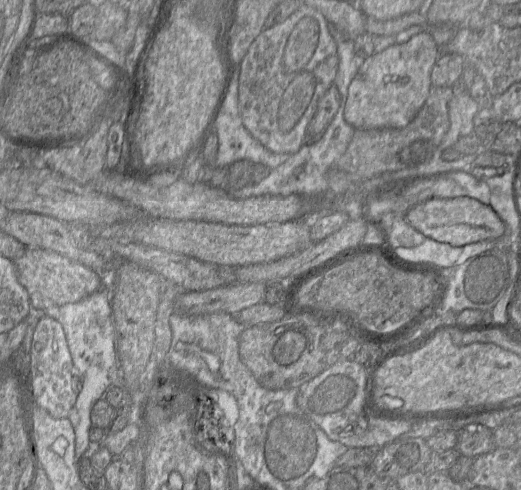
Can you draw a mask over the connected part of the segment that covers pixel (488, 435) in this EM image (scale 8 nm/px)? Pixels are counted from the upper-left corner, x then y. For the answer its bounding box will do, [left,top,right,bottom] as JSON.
[457,424,495,459]

